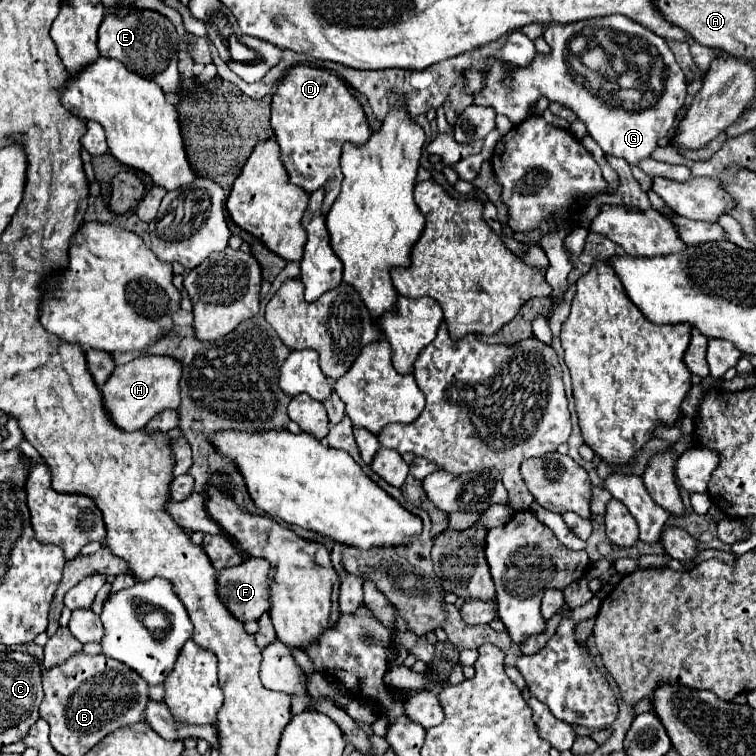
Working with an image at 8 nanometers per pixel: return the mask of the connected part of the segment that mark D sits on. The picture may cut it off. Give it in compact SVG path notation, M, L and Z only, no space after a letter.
M297 65L287 71L287 77L279 83L271 105L271 129L281 149L283 167L289 173L289 181L307 193L317 189L325 191L323 213L327 213L341 189L341 147L351 141L363 145L371 137L363 107L349 93L349 87L339 81L327 69L315 69Z

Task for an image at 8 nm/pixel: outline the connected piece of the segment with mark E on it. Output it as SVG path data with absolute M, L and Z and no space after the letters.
M137 9L131 11L127 17L117 17L115 13L105 15L99 27L99 53L109 59L121 61L129 71L155 81L167 93L177 91L179 87L179 73L177 73L177 53L179 41L177 31L167 17L157 11Z

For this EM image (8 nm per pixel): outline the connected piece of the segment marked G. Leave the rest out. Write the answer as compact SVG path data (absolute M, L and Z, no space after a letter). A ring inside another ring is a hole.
M623 15L575 21L575 25L547 25L543 37L545 37L547 45L551 47L549 55L537 53L533 63L525 69L505 69L501 63L497 63L491 69L491 73L487 75L487 83L485 83L483 91L473 95L473 103L483 105L483 107L493 107L495 113L501 113L501 115L509 117L513 123L521 123L523 119L529 117L529 107L535 105L537 99L543 95L549 101L557 101L557 103L563 103L569 109L573 109L577 113L577 117L581 121L585 121L589 135L597 141L597 145L605 153L621 157L629 165L637 165L641 159L647 159L651 155L651 151L657 147L657 141L661 137L665 137L669 133L669 129L673 127L675 117L681 111L681 107L685 103L685 95L687 95L685 75L683 75L681 67L677 65L677 61L675 61L675 57L673 57L665 39L655 35L651 29L643 27L641 23L637 23L629 17L623 17ZM595 27L610 28L630 37L645 38L646 41L649 41L649 44L657 48L665 67L667 67L667 79L665 79L665 87L663 87L661 97L653 105L649 105L647 109L641 109L641 111L629 111L629 109L623 109L623 107L619 111L619 107L607 105L607 101L603 101L597 93L589 91L583 83L577 83L575 77L569 73L569 69L567 69L569 41L573 37L585 35L589 29L595 29Z

